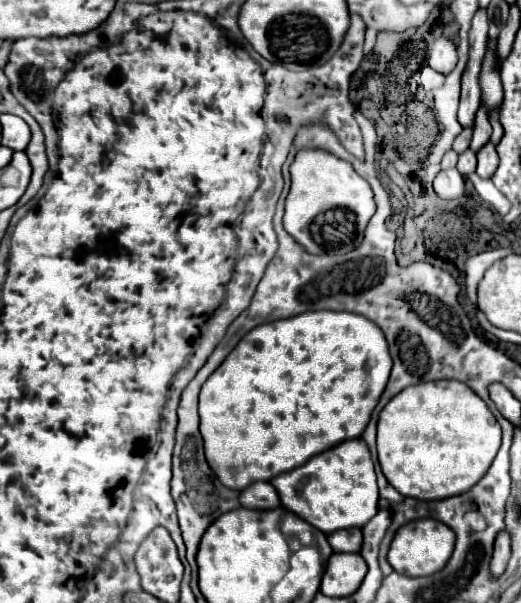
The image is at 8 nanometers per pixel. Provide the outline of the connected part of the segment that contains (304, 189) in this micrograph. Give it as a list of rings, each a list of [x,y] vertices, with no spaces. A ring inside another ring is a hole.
[[[302,149],[294,163],[290,165],[292,187],[286,197],[286,213],[284,213],[284,229],[292,235],[296,243],[300,243],[312,255],[336,253],[336,251],[352,251],[364,239],[364,229],[370,217],[376,213],[376,203],[370,185],[354,173],[352,165],[334,157],[326,151],[306,151]],[[334,209],[342,209],[342,213],[332,213]]]

